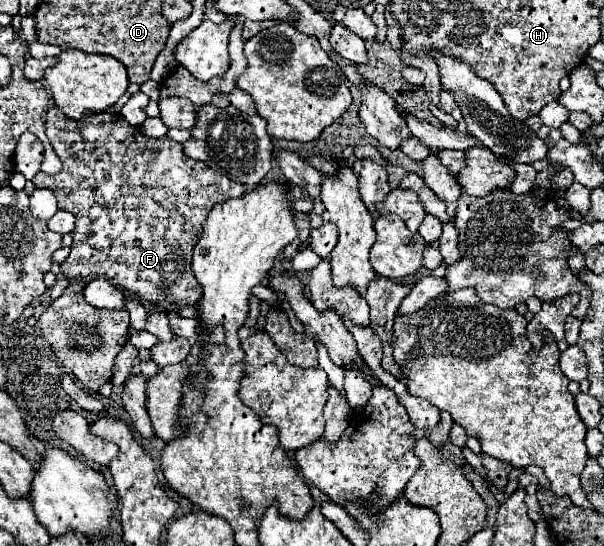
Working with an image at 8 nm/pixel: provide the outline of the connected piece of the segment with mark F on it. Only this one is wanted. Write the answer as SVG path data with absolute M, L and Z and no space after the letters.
M58 106L50 108L48 110L48 116L46 116L46 136L50 140L50 144L54 146L56 154L60 156L62 160L62 170L58 174L44 174L44 172L38 172L32 182L36 188L50 188L56 198L58 198L58 208L60 210L66 210L70 214L76 216L76 226L72 230L72 236L74 236L74 242L70 246L70 256L60 264L60 270L66 278L70 280L82 280L82 278L96 278L96 276L102 276L106 280L110 280L112 284L122 284L122 290L132 296L132 298L138 298L142 304L146 304L148 308L154 308L158 312L178 312L178 308L182 306L198 306L200 300L202 300L202 286L198 284L198 280L194 278L194 272L192 272L192 250L196 246L196 242L200 240L200 232L204 228L204 222L208 218L208 212L212 210L214 204L218 202L224 202L228 198L238 198L246 192L246 186L244 184L238 184L218 172L214 172L212 168L208 168L204 162L200 160L192 160L184 154L182 146L178 142L174 142L172 138L168 136L162 136L162 138L150 138L146 134L142 134L140 128L128 124L120 114L110 114L110 112L98 112L98 114L92 114L84 120L72 120L68 116L62 114L62 110Z

